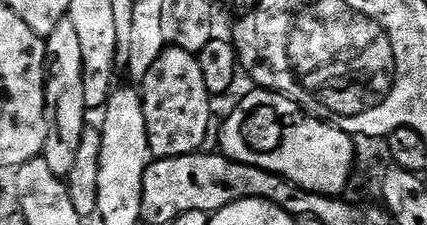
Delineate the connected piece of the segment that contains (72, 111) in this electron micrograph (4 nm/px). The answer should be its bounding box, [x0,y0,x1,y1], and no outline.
[42,20,89,179]

